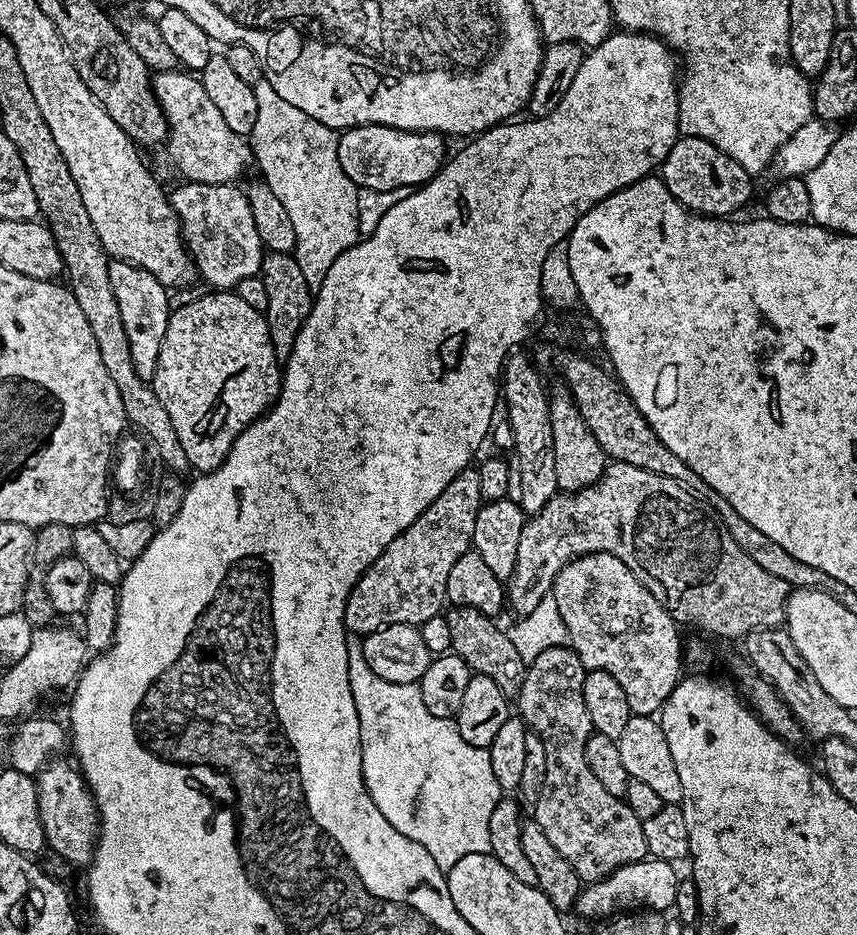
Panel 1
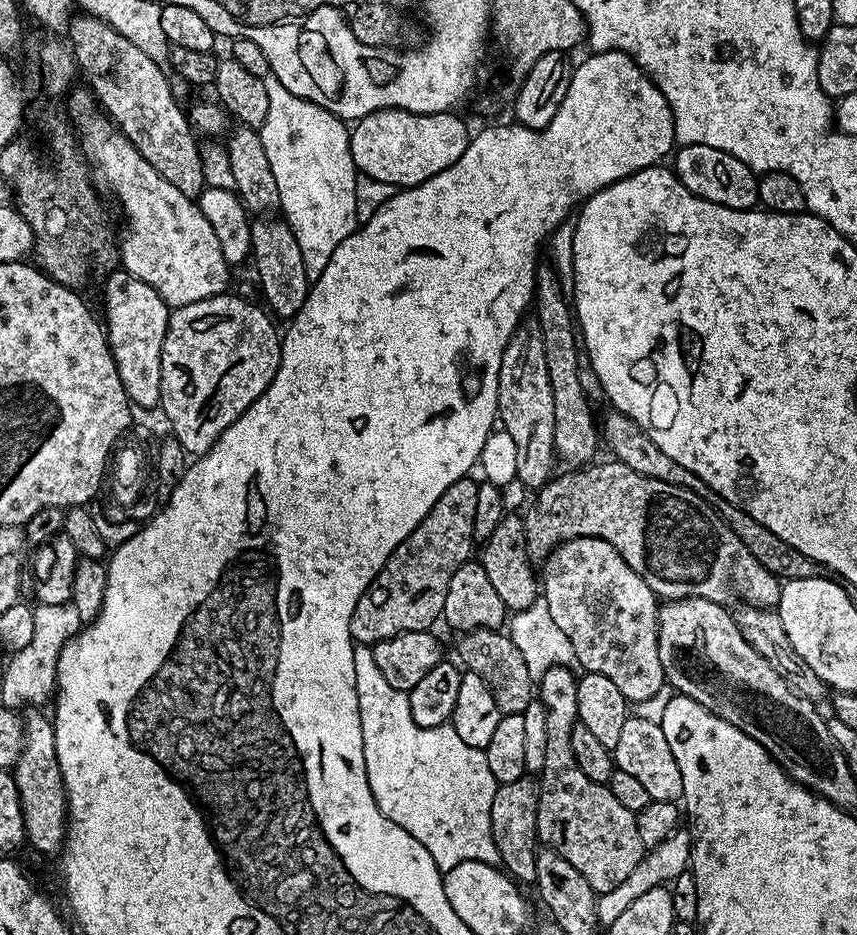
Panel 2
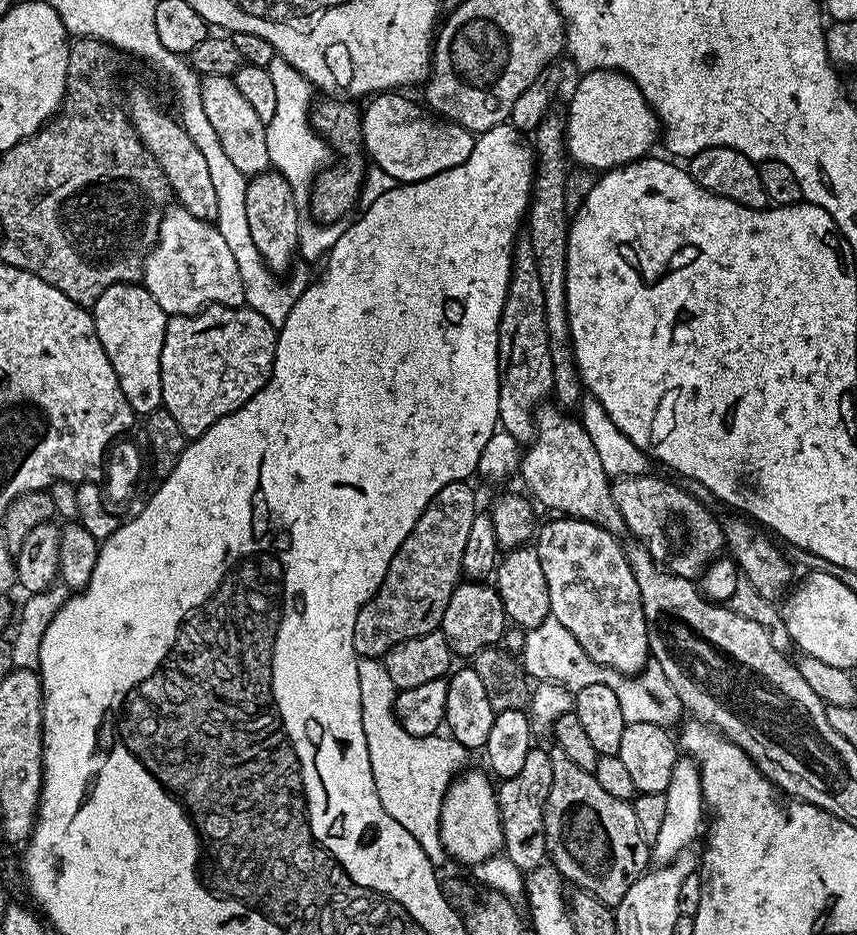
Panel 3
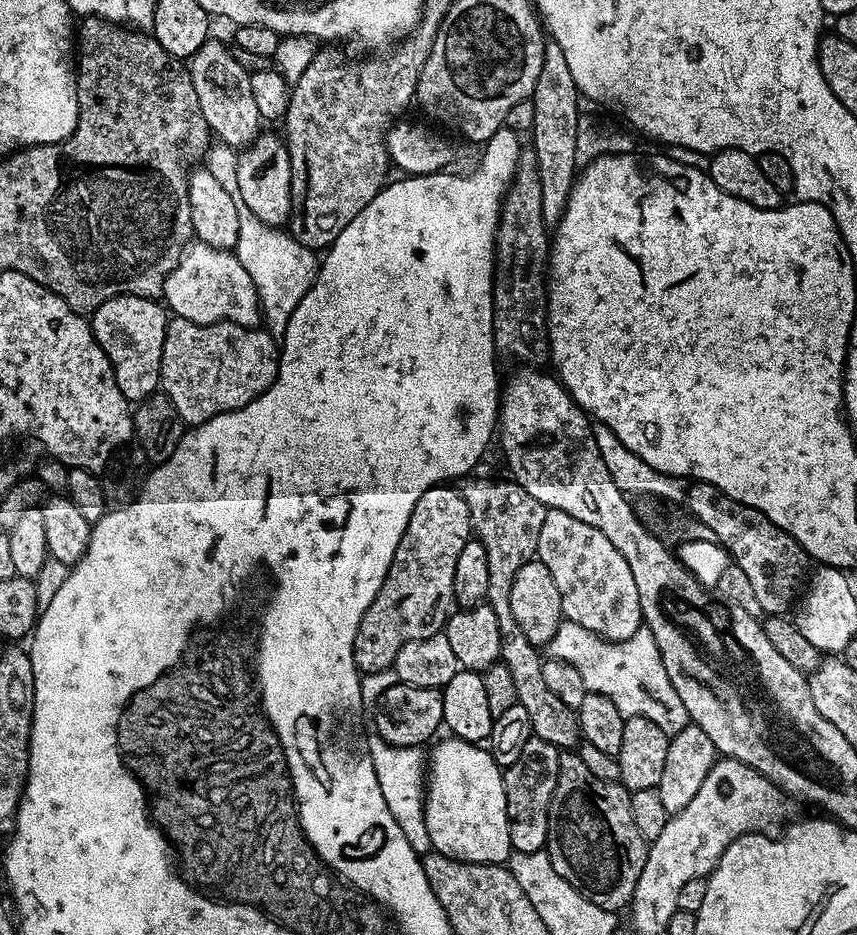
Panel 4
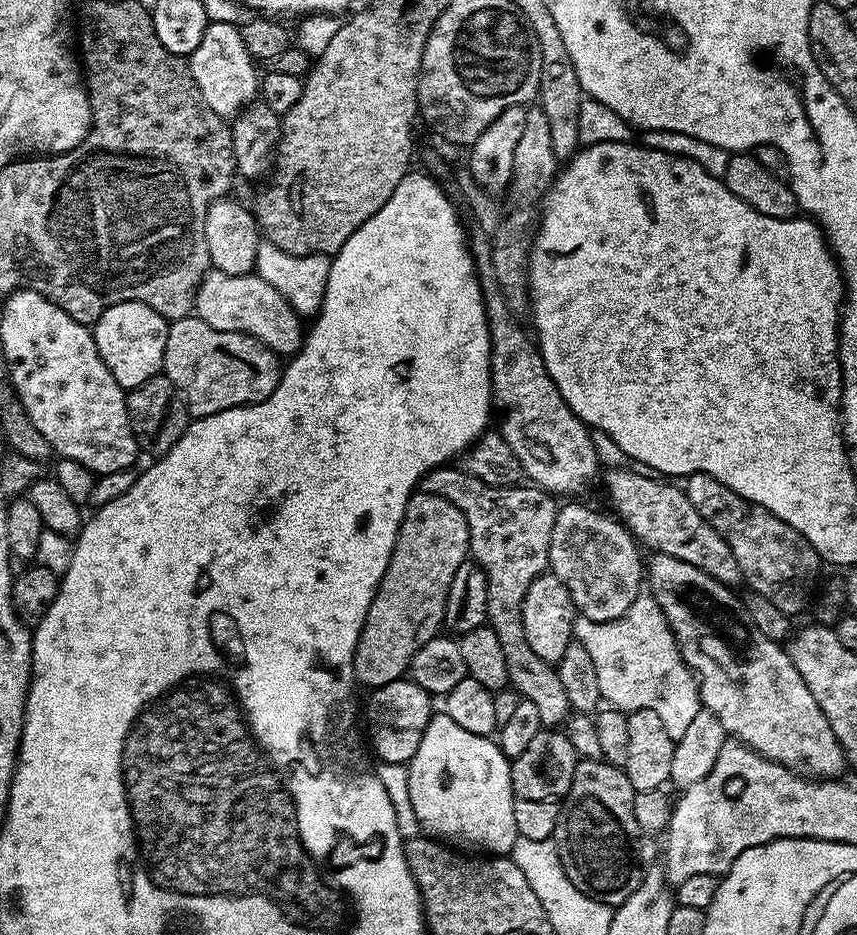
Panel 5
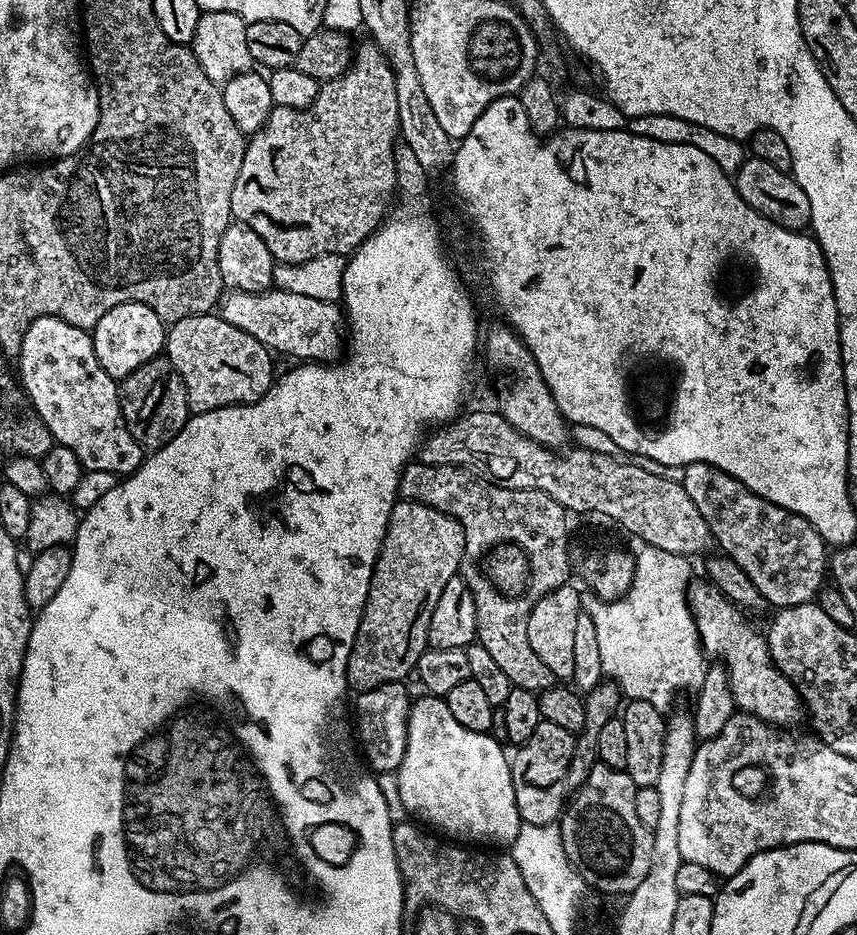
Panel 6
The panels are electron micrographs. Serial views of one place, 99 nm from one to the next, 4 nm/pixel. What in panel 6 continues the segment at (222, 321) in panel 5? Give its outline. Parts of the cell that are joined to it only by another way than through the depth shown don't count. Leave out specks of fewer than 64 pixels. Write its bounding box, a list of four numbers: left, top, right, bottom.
[218,290,346,362]

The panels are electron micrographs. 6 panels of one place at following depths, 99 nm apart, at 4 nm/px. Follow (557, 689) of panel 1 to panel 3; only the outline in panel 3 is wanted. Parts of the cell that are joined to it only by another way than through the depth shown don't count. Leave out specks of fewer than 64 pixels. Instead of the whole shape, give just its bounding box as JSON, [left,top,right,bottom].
[544,747,650,906]

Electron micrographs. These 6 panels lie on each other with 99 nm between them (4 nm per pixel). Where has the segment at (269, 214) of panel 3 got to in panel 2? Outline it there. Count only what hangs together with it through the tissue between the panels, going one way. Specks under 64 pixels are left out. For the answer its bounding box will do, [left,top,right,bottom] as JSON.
[250,218,310,322]

